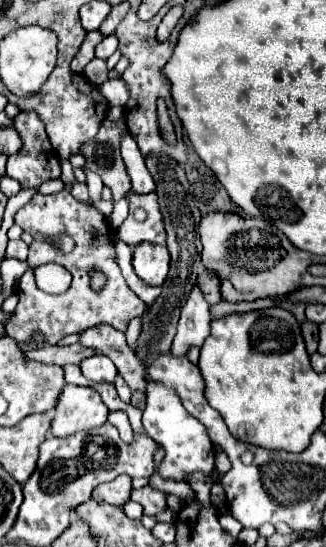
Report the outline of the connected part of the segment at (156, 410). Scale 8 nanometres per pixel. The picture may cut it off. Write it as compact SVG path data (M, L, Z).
M148 382L146 396L148 396L148 400L146 400L146 408L142 414L144 430L166 452L158 466L158 474L162 478L174 478L180 482L188 482L188 478L194 472L210 474L214 470L214 452L212 452L214 444L210 442L206 428L184 410L184 406L178 400L178 394L174 390L154 384L154 382Z

